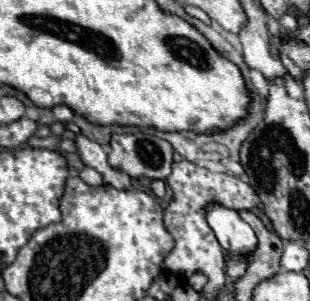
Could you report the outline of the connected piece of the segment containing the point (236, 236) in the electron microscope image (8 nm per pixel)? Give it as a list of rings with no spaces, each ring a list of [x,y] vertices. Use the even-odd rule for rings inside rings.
[[[217,201],[205,205],[205,217],[221,247],[233,255],[233,259],[227,263],[227,275],[231,279],[241,277],[245,273],[245,263],[241,261],[241,257],[253,251],[257,245],[253,229],[241,219],[237,211],[221,207],[221,203]]]

